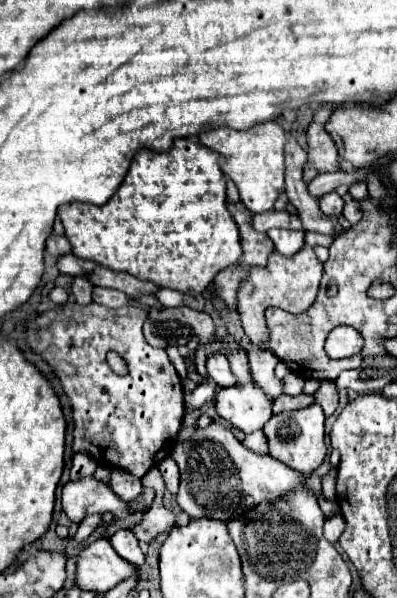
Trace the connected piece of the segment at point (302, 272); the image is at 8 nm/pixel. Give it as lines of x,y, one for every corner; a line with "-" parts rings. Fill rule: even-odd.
304,245
296,255
284,257
278,251
272,251
268,257
268,263
264,267
250,267
248,277
240,283
238,289
238,313
242,327
250,341
262,349
262,345
268,341
266,331
266,319
264,311
268,307
280,307
286,311
306,311
318,293
318,285
322,279
322,263
316,259
314,249
310,245

